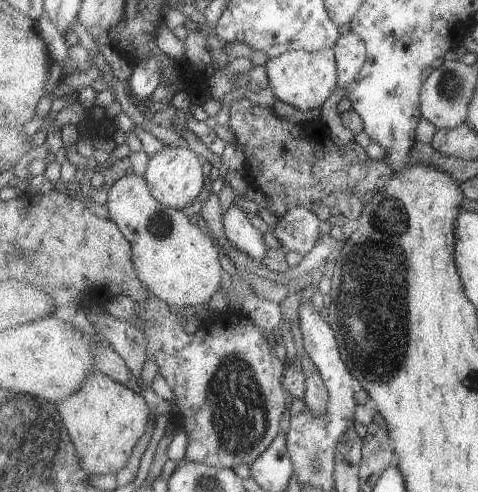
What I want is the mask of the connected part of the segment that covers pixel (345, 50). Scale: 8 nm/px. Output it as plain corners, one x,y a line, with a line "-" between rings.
351,30
338,39
333,49
337,52
339,86
347,92
349,84
356,80
357,74
366,63
368,48
364,39

